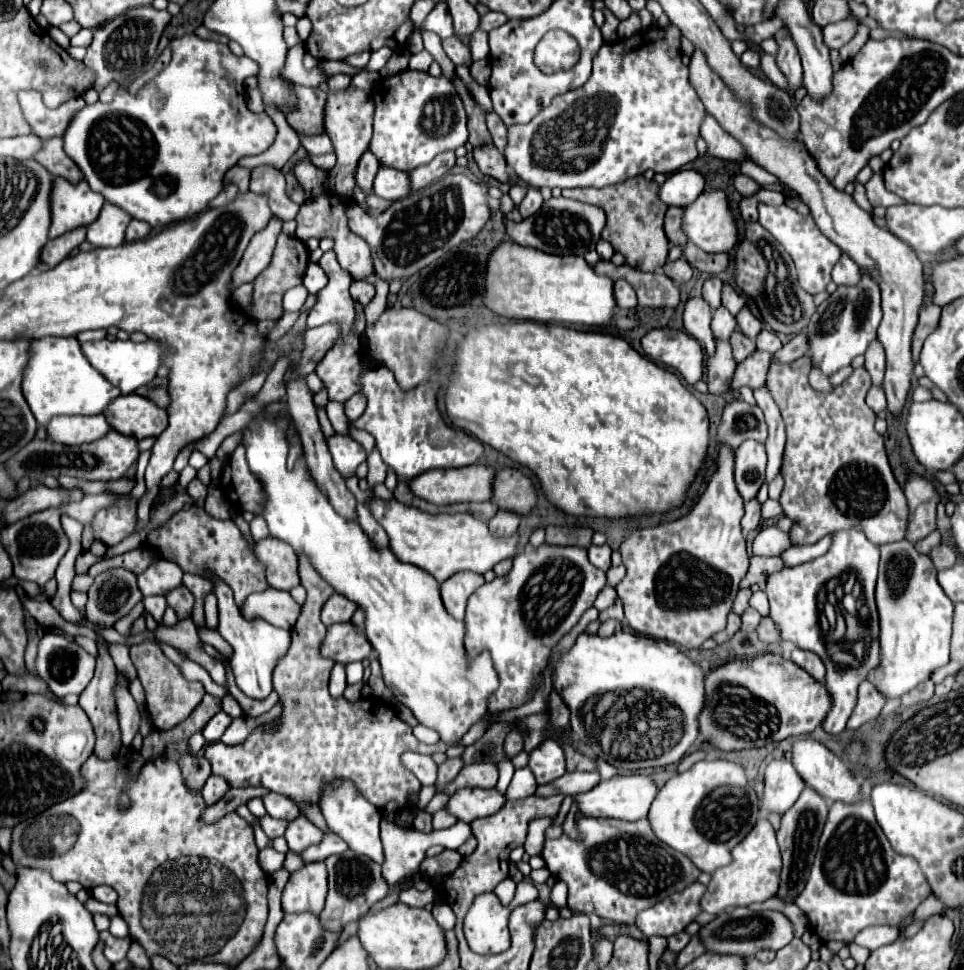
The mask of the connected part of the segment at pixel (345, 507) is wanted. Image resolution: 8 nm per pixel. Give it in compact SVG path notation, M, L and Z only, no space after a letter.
M300 376L300 378L292 378L286 382L286 402L288 402L288 412L290 412L290 418L294 422L294 428L300 436L300 442L302 442L302 448L304 448L304 456L308 460L308 468L310 468L310 474L312 478L316 480L318 488L328 496L330 504L346 518L354 518L356 520L356 498L352 496L352 492L346 488L346 482L344 478L338 474L338 470L334 468L332 464L332 456L330 456L330 450L328 450L328 444L326 444L326 438L320 430L320 424L318 424L318 416L316 416L316 406L312 402L312 392L306 384L306 378Z

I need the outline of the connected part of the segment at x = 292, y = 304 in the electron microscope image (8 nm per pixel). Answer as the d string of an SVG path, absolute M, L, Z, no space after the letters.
M304 286L290 288L284 294L284 312L298 312L304 306L306 298L308 298L308 290Z

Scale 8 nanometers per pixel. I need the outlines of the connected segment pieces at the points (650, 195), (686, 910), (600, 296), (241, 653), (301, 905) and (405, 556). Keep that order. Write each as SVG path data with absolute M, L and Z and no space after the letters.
M636 176L636 178L628 178L628 180L620 182L620 186L562 190L562 196L570 198L570 200L600 206L606 212L608 222L606 222L606 228L602 230L602 238L608 240L612 244L612 248L626 258L628 266L638 268L642 272L662 270L662 266L668 258L668 238L662 228L668 206L658 198L658 184L654 180Z
M694 882L674 898L662 900L636 916L636 926L644 936L672 936L682 932L702 910L698 906L706 886Z
M502 242L488 260L486 306L504 318L604 326L616 312L614 282L600 276L582 256L554 256L516 242Z
M208 574L210 582L214 584L212 592L218 601L219 623L218 632L222 638L232 646L234 654L230 660L236 686L250 698L266 698L272 692L272 670L276 662L288 652L290 646L290 630L276 628L266 620L246 620L242 618L238 604L234 600L232 588L218 576Z
M312 862L304 864L302 870L294 872L282 892L282 910L284 914L300 914L300 912L310 912L310 914L320 914L324 908L326 900L326 866L324 862Z
M374 498L368 506L378 524L386 530L390 538L390 550L396 554L396 558L400 562L426 570L438 582L444 582L462 570L484 574L486 570L492 570L500 560L514 558L518 552L518 532L508 538L496 538L488 530L488 522L472 514L428 514L396 500L384 502L380 498Z

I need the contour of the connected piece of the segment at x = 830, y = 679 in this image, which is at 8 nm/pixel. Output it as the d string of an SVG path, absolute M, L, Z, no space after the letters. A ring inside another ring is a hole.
M844 530L834 536L830 550L794 568L780 570L768 576L764 592L770 600L770 616L778 624L782 638L794 642L802 650L816 652L826 666L826 688L832 696L832 710L822 728L826 734L838 736L856 706L858 684L880 662L878 646L878 612L874 604L874 588L878 576L880 548L860 532ZM852 592L852 602L846 598ZM834 604L844 610L836 612L836 620L828 620L824 606Z

